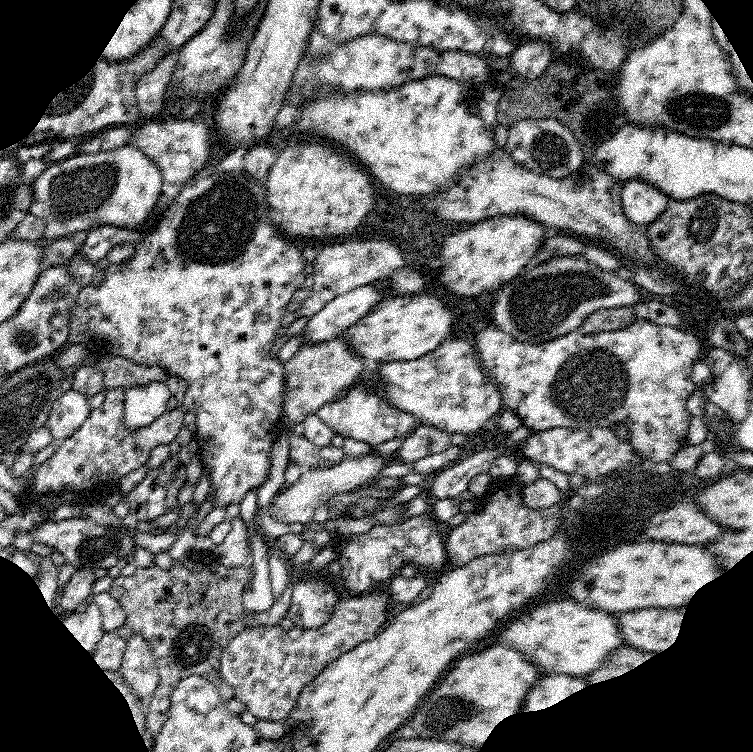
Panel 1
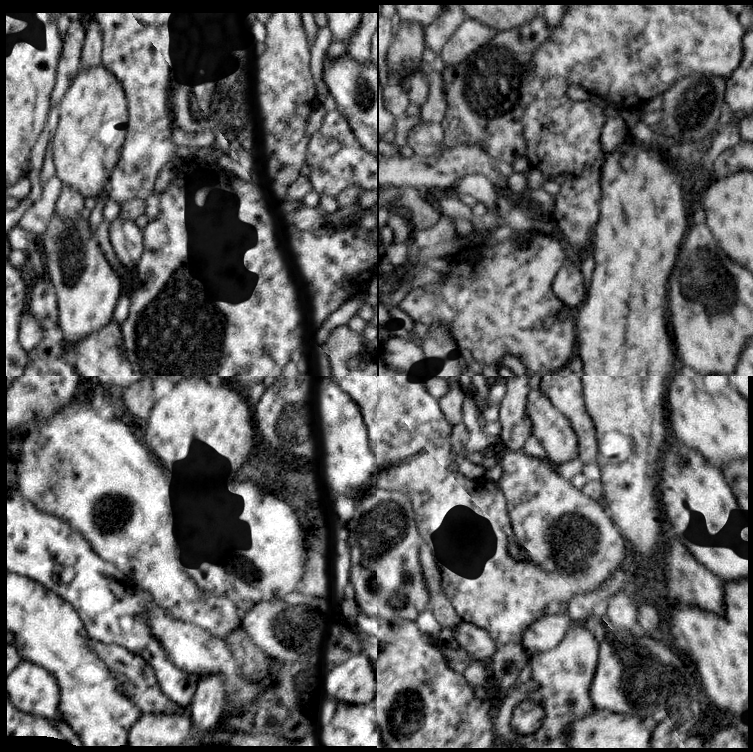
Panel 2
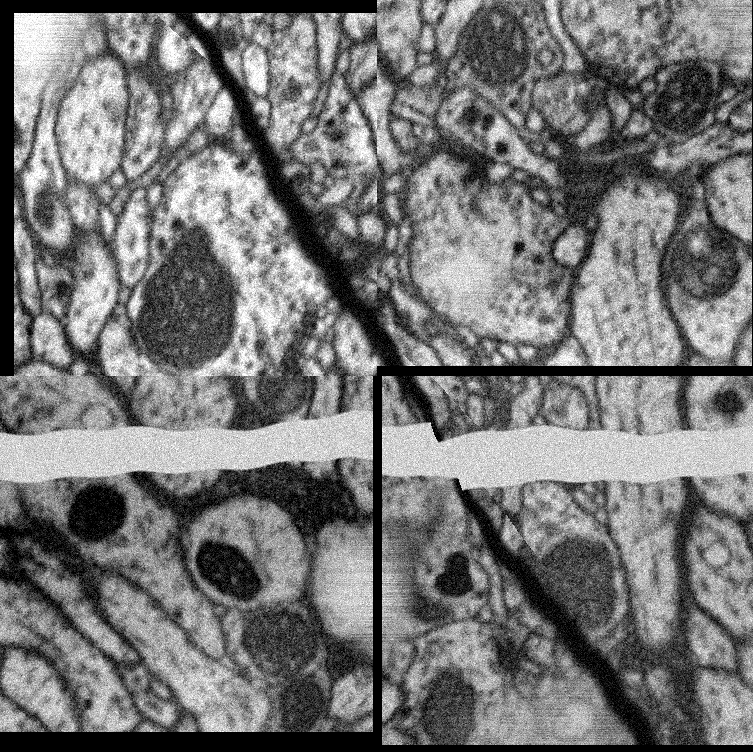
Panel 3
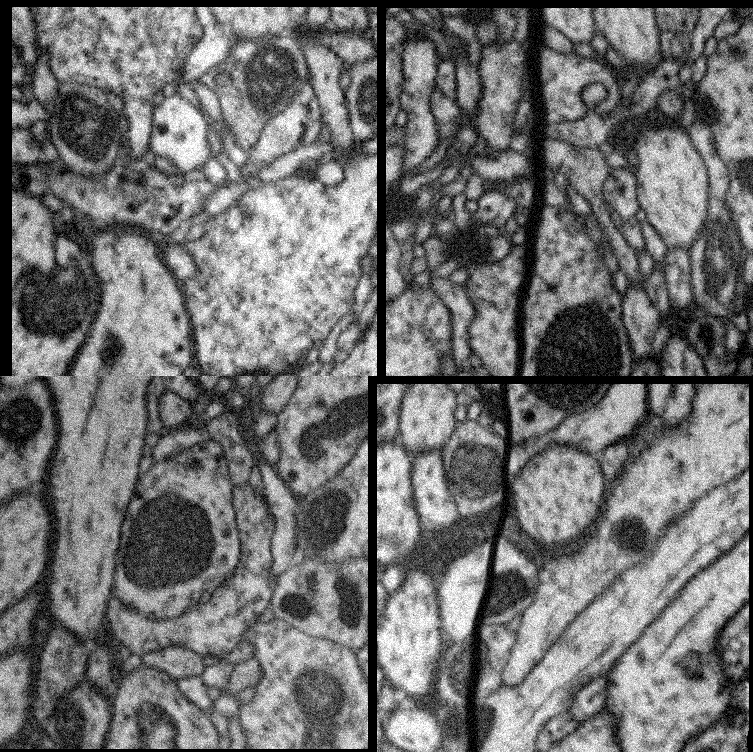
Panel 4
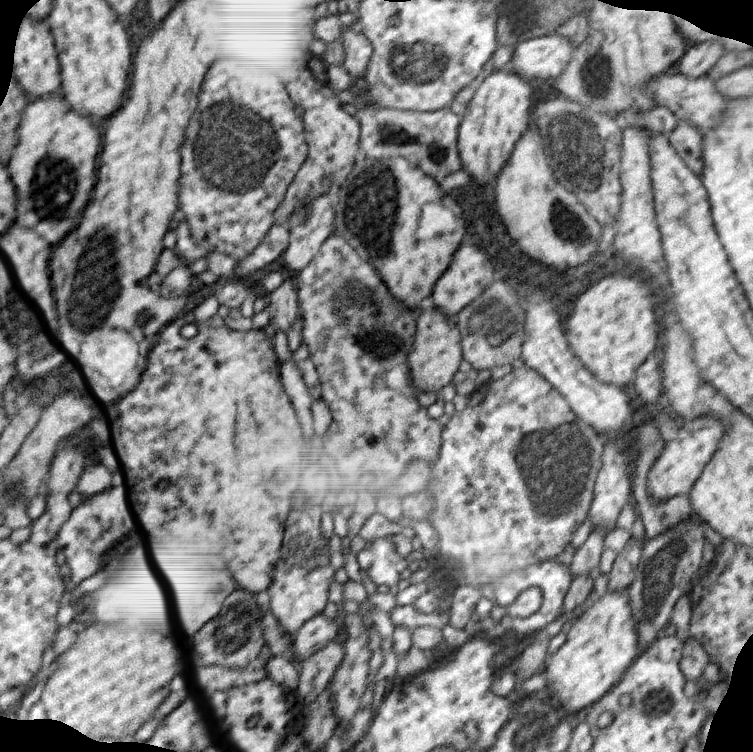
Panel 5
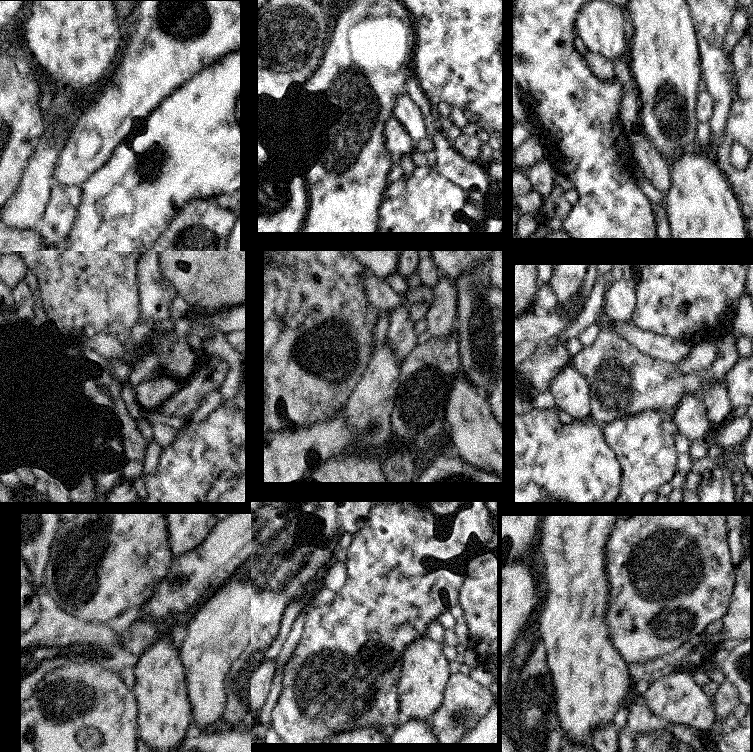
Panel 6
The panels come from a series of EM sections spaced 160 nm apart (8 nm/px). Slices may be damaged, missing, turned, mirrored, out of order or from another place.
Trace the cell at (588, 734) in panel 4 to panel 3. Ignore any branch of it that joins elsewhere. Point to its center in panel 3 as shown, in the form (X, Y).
(3, 611)

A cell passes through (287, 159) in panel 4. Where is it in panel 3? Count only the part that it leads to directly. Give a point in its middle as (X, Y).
(426, 100)

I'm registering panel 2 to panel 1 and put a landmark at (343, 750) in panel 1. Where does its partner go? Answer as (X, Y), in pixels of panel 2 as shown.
(667, 150)

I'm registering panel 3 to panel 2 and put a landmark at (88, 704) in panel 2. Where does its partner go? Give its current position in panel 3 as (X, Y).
(76, 698)

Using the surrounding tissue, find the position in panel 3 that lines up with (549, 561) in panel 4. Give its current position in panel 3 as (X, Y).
(182, 535)

